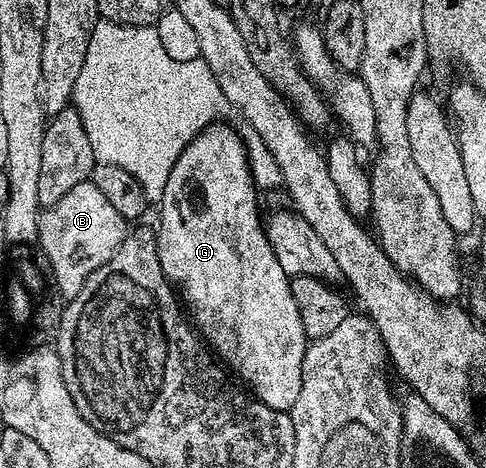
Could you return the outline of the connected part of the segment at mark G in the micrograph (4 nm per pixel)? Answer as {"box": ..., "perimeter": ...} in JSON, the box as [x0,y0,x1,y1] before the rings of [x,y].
{"box":[154,121,306,411],"perimeter":[[[224,121],[209,123],[204,130],[198,132],[182,149],[182,153],[176,158],[174,165],[170,169],[170,177],[166,177],[166,187],[162,197],[158,200],[160,224],[154,227],[156,252],[158,253],[158,265],[162,265],[162,273],[167,277],[173,288],[178,289],[183,302],[186,304],[187,314],[190,316],[195,330],[203,336],[207,346],[233,372],[236,370],[252,386],[250,391],[255,398],[261,399],[266,405],[270,405],[279,411],[288,411],[294,405],[294,401],[298,397],[298,389],[302,385],[302,361],[304,360],[306,336],[302,329],[302,317],[298,317],[298,305],[294,305],[289,272],[284,271],[282,265],[278,265],[278,257],[274,257],[274,249],[270,249],[268,244],[262,215],[260,219],[260,203],[256,200],[256,194],[258,194],[258,188],[256,182],[252,180],[252,170],[248,164],[248,149],[242,135],[240,139],[239,133],[234,128],[227,127]]]}

